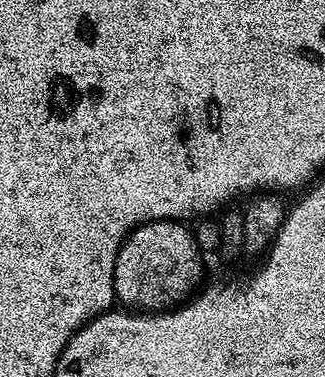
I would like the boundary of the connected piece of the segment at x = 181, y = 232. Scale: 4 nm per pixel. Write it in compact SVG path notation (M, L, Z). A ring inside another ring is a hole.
M158 219L142 223L128 235L115 262L115 297L124 308L139 313L170 309L184 302L204 282L203 255L187 227L183 221Z

